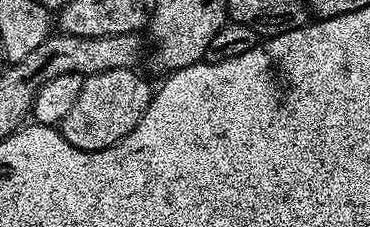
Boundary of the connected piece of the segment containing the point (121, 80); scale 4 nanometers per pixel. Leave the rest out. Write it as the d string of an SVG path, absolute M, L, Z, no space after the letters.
M107 69L107 73L84 76L83 89L79 89L75 106L59 125L61 135L71 141L75 149L84 151L107 149L127 137L127 133L139 125L154 93L154 88L137 73L133 69Z

